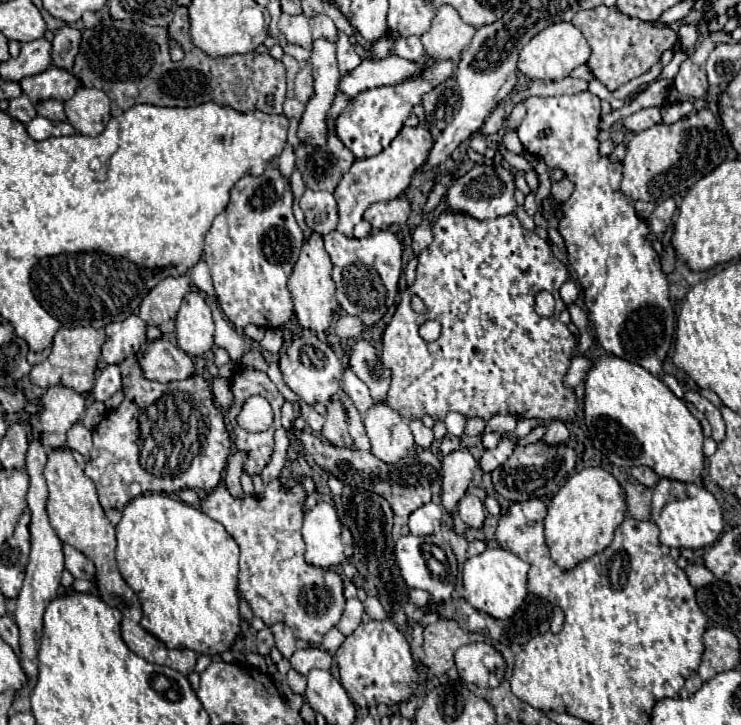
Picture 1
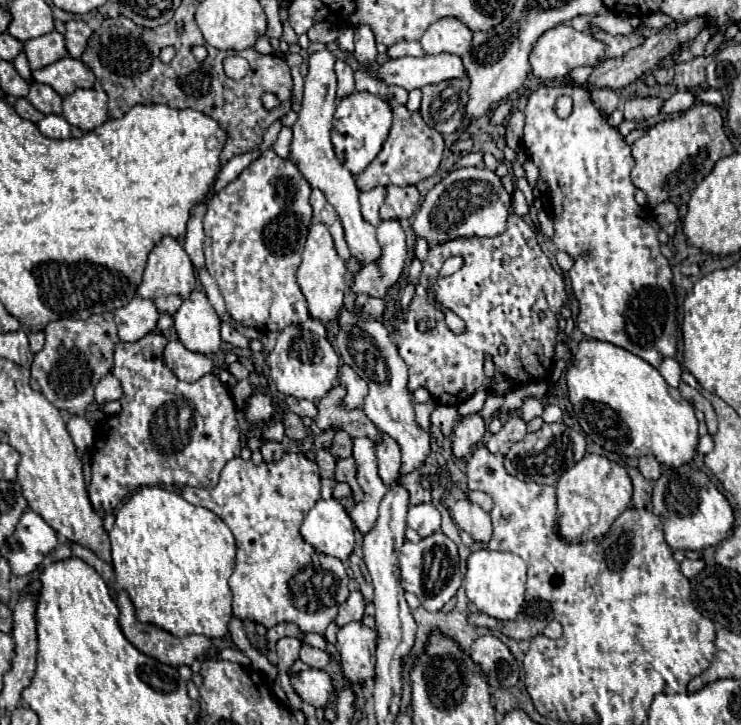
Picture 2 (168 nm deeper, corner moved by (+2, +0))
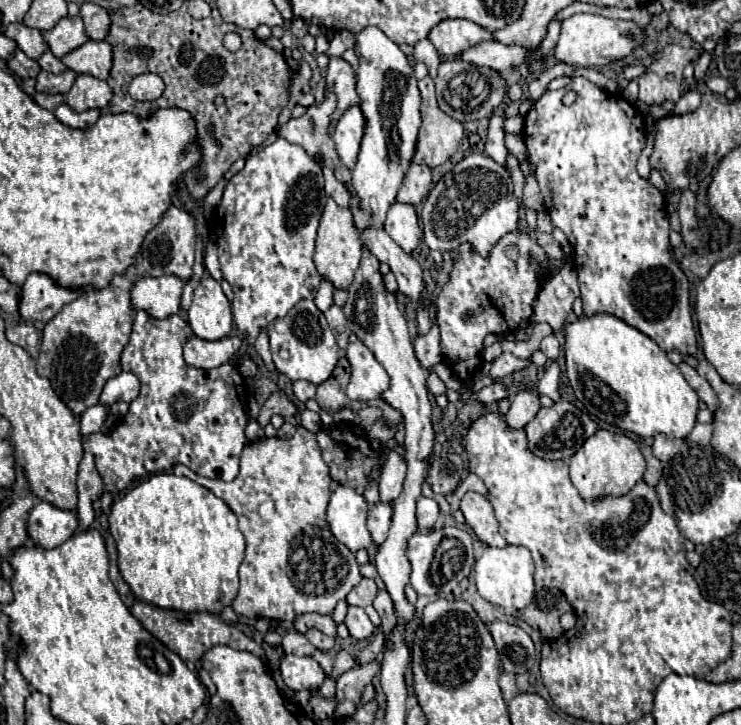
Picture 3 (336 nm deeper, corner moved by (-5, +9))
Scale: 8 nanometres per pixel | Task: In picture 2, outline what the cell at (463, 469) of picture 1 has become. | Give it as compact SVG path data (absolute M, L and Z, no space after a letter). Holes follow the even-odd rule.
M472 413L468 417L460 417L456 429L454 429L454 441L452 451L456 457L468 457L472 453L472 447L482 441L486 431L484 419L480 413Z

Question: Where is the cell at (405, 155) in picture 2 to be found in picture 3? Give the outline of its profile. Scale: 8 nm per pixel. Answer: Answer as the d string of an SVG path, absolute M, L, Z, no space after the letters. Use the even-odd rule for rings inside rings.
M427 76L419 80L419 92L421 92L421 126L411 164L425 164L429 168L435 168L455 154L465 136L465 130L463 124L451 120L451 116L439 110L435 100L433 78Z

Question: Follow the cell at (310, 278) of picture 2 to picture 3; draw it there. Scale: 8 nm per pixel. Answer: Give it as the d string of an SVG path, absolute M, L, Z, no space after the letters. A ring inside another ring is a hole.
M329 198L323 210L317 240L315 240L313 262L317 266L317 272L323 280L331 282L337 290L345 290L353 282L353 274L359 268L359 260L361 260L361 244L359 244L359 232L355 232L355 226L351 224L351 212L349 208L339 208Z

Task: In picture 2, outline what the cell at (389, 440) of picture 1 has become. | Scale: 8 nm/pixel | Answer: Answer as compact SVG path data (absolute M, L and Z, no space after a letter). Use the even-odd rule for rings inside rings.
M384 435L384 441L376 445L376 457L378 457L378 475L384 485L392 485L400 475L400 447L392 437Z

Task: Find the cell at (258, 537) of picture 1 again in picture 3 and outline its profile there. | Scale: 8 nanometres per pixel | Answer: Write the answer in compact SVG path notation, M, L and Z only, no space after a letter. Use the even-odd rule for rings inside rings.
M299 426L297 432L295 432L295 436L289 438L289 440L285 440L285 438L261 438L261 440L249 442L249 444L243 448L243 454L241 454L241 470L239 470L239 474L237 474L237 478L235 478L233 482L203 478L203 476L199 476L199 474L191 472L191 470L189 470L187 466L183 466L183 464L177 464L177 466L173 468L173 472L175 472L177 476L185 476L185 478L189 478L189 480L193 480L193 482L197 482L197 484L201 484L201 486L205 486L205 488L209 488L209 490L211 490L217 498L221 498L221 500L235 512L235 516L239 518L239 530L241 530L241 534L243 534L245 540L247 540L245 558L243 558L243 562L241 562L241 566L239 566L241 586L239 586L237 598L235 598L233 604L231 604L231 608L233 608L239 616L247 616L247 618L255 618L255 620L259 620L259 618L271 620L271 618L273 618L273 620L281 620L281 622L285 622L285 620L291 622L295 616L301 616L301 614L307 614L307 612L331 614L333 608L335 608L335 604L337 604L339 600L343 600L343 598L351 592L351 588L353 588L355 584L359 584L359 580L363 578L363 576L359 574L359 566L357 566L357 562L355 562L355 554L353 554L345 544L339 544L339 542L331 536L331 532L329 532L329 528L327 528L325 508L327 508L327 500L329 500L329 494L331 494L331 490L329 490L331 476L329 476L327 464L325 464L323 458L321 458L321 448L319 448L319 444L317 444L315 434L311 434L311 432L305 430L303 426Z

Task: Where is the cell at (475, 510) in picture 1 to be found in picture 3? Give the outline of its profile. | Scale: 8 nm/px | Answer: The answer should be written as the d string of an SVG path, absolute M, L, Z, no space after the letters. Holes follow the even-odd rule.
M467 492L461 500L461 512L465 516L465 522L471 526L481 542L497 548L507 546L505 538L499 534L499 522L493 514L493 506L485 496L477 492Z

